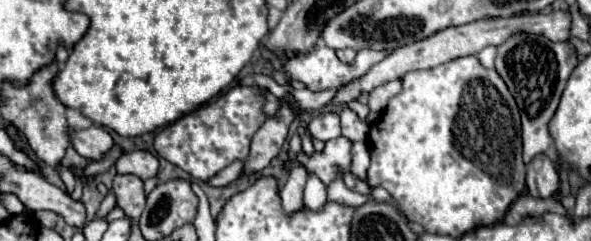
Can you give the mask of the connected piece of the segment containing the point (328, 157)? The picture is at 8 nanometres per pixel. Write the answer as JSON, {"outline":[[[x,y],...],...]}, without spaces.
{"outline":[[[337,137],[325,143],[323,151],[313,151],[307,155],[305,151],[299,151],[295,161],[307,169],[307,173],[317,175],[323,185],[327,187],[337,177],[343,177],[351,171],[351,147],[353,143],[347,137]]]}

